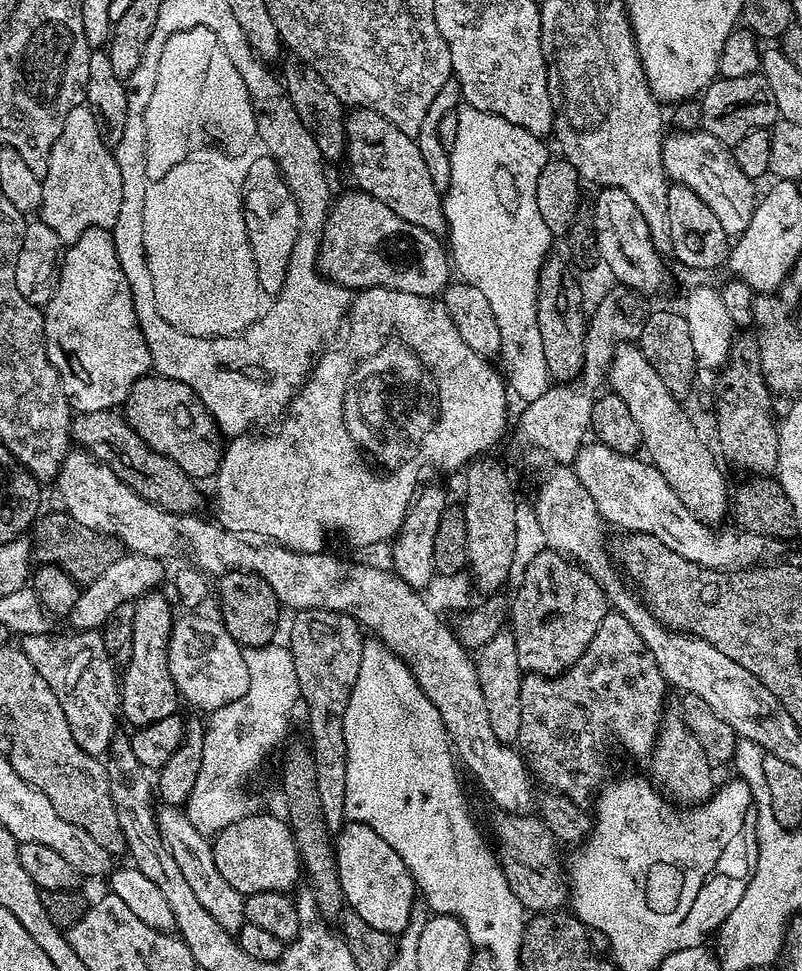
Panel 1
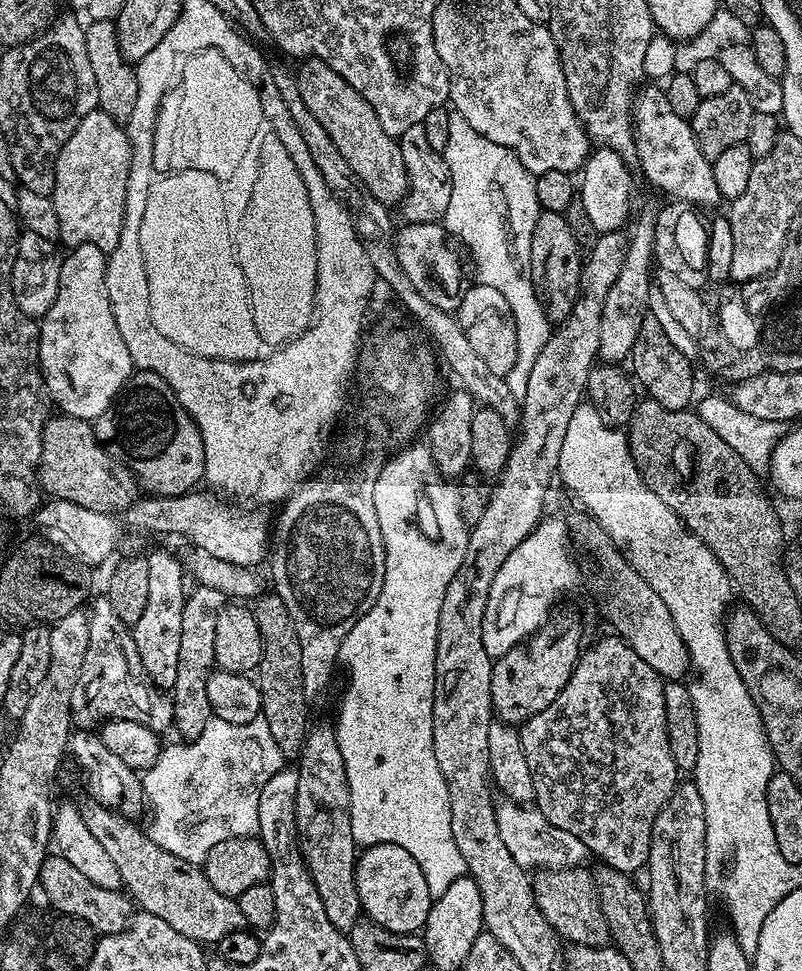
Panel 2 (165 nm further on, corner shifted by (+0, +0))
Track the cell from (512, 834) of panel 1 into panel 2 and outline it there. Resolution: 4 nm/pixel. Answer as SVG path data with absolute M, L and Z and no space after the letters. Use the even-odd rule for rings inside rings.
M577 866L567 870L540 870L531 877L532 893L542 910L542 918L550 922L561 941L569 945L582 944L603 948L609 943L606 918L602 918L602 906L598 902L596 884L587 867Z

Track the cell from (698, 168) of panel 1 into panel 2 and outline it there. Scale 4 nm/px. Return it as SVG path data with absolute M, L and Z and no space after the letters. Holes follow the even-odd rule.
M641 87L632 102L634 160L640 163L645 178L654 187L661 188L673 201L701 209L719 205L721 199L718 186L714 183L712 160L700 151L689 121L670 110L670 102L666 102L664 97L664 88L652 87L656 88Z

